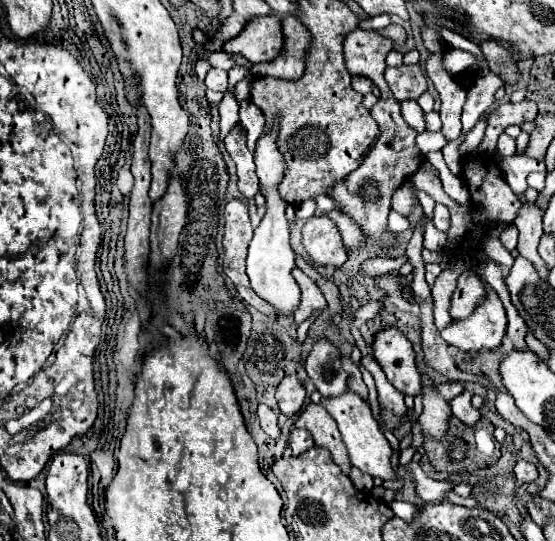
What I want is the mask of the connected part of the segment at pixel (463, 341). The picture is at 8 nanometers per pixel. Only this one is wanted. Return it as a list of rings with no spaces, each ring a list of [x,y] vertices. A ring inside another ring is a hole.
[[[487,290],[485,300],[465,320],[453,320],[441,338],[463,352],[479,352],[481,348],[497,348],[507,330],[507,316],[501,300]]]

